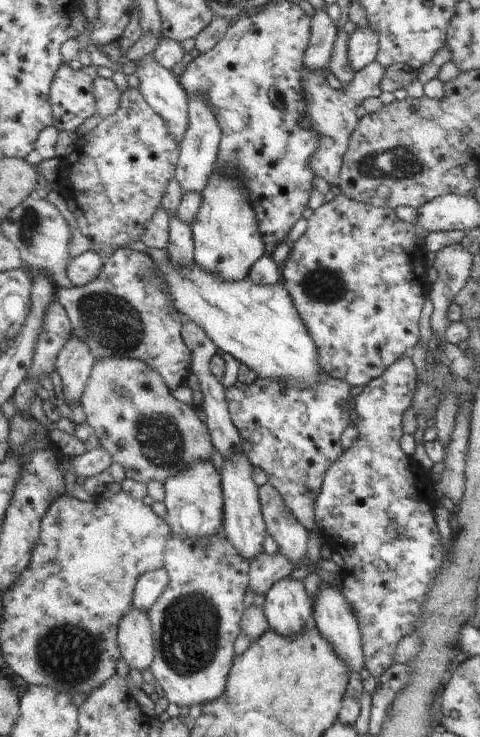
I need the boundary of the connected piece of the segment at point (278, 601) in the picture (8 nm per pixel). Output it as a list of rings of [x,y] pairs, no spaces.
[[[285,577],[264,596],[262,609],[270,628],[283,636],[299,635],[316,626],[315,600],[303,580]]]

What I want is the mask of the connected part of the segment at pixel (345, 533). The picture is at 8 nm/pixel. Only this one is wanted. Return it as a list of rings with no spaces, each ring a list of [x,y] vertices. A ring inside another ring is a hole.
[[[411,357],[399,359],[393,366],[388,368],[383,376],[372,380],[363,390],[351,401],[354,404],[354,409],[357,412],[357,419],[354,421],[355,426],[359,429],[360,439],[355,441],[355,446],[350,449],[345,449],[344,453],[331,465],[331,468],[326,472],[324,485],[320,490],[320,495],[317,497],[315,505],[316,523],[318,524],[324,542],[327,543],[337,554],[344,560],[344,567],[341,569],[340,577],[342,578],[343,587],[340,589],[346,596],[349,604],[352,604],[353,610],[356,613],[357,620],[360,623],[361,632],[363,634],[364,653],[367,660],[367,670],[376,679],[383,674],[387,668],[391,668],[393,664],[393,656],[395,656],[395,648],[399,644],[399,640],[403,636],[413,634],[422,625],[421,619],[424,619],[425,602],[427,602],[428,592],[432,590],[432,584],[435,577],[438,575],[438,570],[444,562],[444,549],[441,547],[441,532],[437,528],[433,508],[437,504],[438,494],[436,491],[437,482],[435,482],[428,471],[418,465],[411,456],[405,454],[401,450],[401,436],[403,436],[403,414],[405,410],[414,402],[414,396],[418,387],[417,370],[411,362]]]

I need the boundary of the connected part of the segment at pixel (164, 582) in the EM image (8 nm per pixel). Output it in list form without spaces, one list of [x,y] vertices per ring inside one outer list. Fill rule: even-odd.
[[[165,567],[145,573],[138,580],[133,606],[147,612],[151,611],[169,585],[170,576]]]

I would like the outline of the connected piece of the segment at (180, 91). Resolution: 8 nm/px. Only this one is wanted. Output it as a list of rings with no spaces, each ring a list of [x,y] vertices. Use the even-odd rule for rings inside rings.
[[[151,56],[137,60],[136,64],[135,74],[140,78],[140,91],[164,118],[181,146],[190,125],[188,92],[169,70]]]

